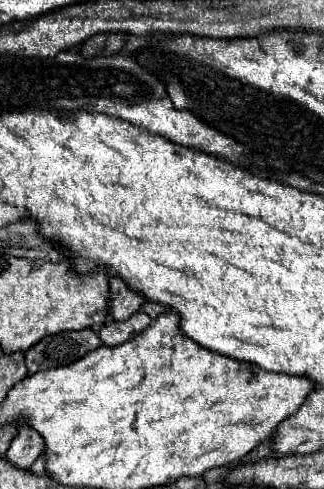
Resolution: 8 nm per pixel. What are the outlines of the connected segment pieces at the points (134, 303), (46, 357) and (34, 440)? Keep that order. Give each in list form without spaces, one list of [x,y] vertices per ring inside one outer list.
[[[111,276],[111,304],[109,304],[109,314],[113,320],[127,320],[131,314],[135,314],[147,300],[145,296],[139,296],[137,292],[131,292],[123,278]]]
[[[77,330],[77,332],[61,332],[53,336],[45,336],[33,348],[25,352],[25,364],[29,374],[35,374],[45,368],[67,366],[87,352],[99,348],[103,342],[99,340],[95,330]]]
[[[33,428],[19,430],[17,438],[11,442],[7,450],[7,460],[19,468],[29,468],[37,456],[43,452],[43,438]]]

